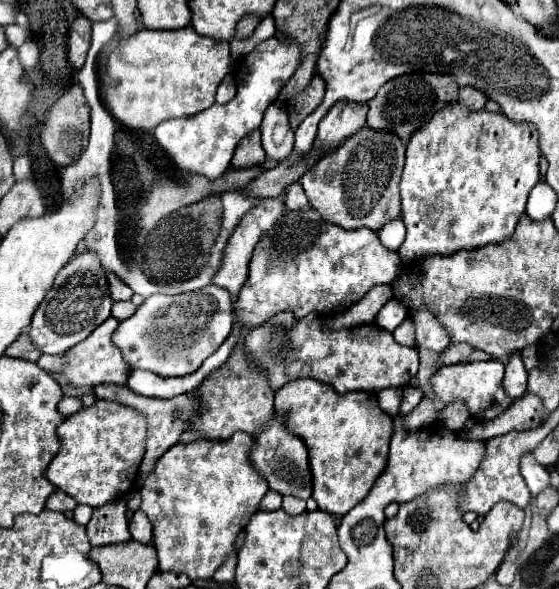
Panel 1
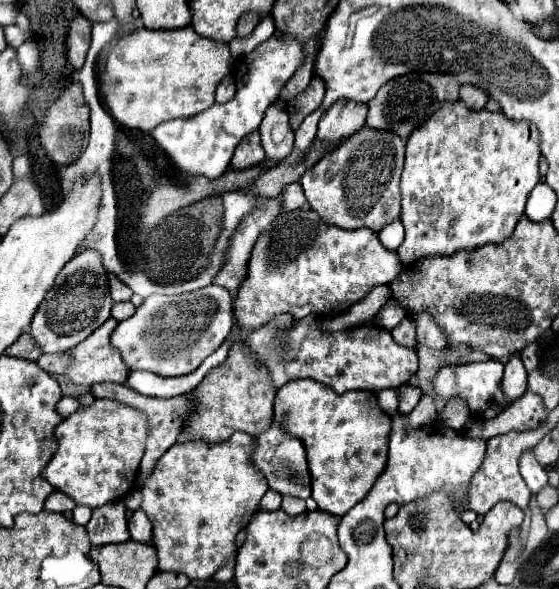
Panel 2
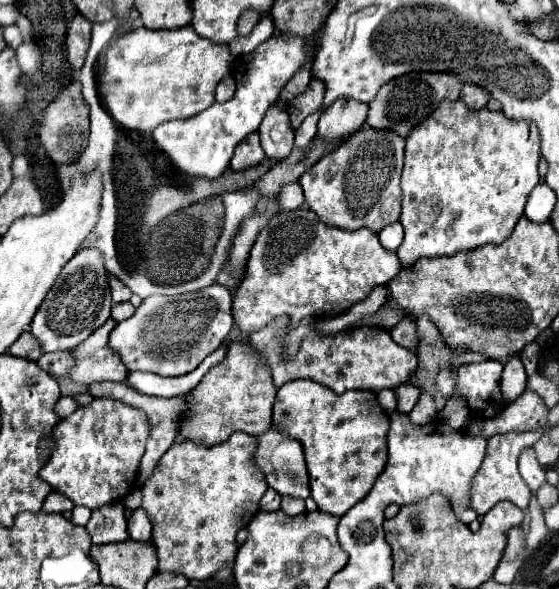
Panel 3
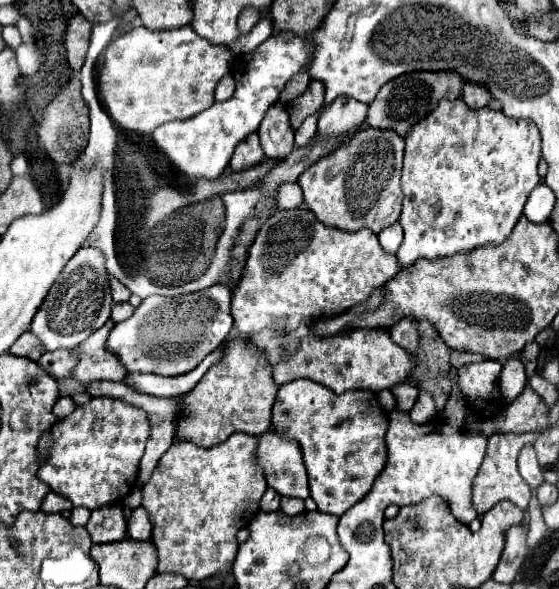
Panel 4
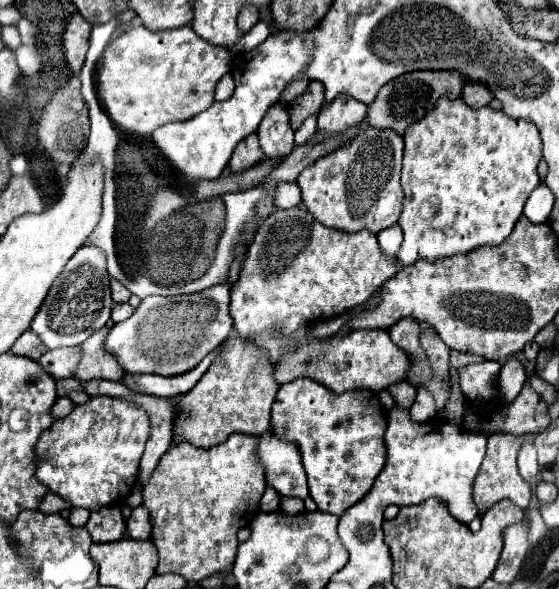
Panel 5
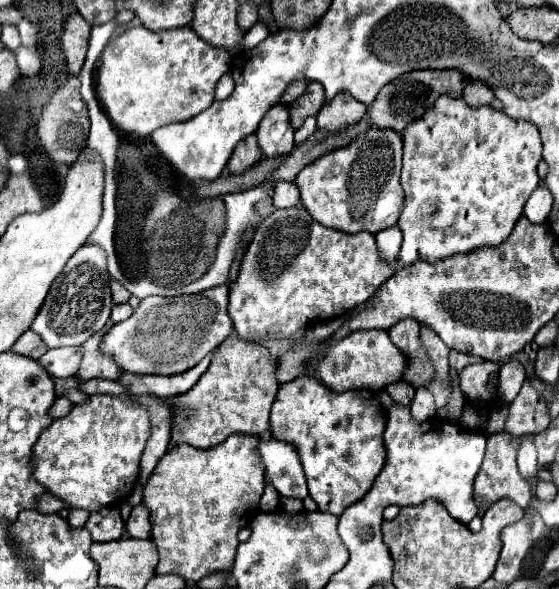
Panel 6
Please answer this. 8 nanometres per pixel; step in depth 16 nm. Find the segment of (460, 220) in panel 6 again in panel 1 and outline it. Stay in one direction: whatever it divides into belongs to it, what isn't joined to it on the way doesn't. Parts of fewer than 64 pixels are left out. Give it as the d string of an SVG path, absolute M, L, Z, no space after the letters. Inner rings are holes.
M460 102L444 106L420 130L416 130L406 146L406 164L400 180L402 218L406 224L406 240L398 248L404 264L412 264L422 256L454 254L508 238L526 210L530 190L538 184L540 148L536 128L518 124L500 112L470 112Z

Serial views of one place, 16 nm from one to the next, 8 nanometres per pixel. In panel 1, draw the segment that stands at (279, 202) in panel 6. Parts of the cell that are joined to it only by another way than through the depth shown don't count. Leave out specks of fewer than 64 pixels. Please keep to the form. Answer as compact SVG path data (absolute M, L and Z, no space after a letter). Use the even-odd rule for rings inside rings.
M290 184L286 188L286 194L284 194L284 200L286 200L286 210L306 210L310 204L308 204L308 198L304 194L304 188L302 184Z

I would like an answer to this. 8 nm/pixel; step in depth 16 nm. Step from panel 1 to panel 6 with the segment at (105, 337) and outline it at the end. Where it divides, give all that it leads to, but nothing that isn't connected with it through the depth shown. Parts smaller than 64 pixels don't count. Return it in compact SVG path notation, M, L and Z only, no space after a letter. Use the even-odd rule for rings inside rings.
M108 322L100 332L96 332L96 336L88 338L82 346L84 356L82 356L82 364L76 372L78 380L92 380L92 378L106 378L106 380L118 380L122 374L122 368L106 354L100 352L100 344L108 332L108 328L112 326L112 322Z

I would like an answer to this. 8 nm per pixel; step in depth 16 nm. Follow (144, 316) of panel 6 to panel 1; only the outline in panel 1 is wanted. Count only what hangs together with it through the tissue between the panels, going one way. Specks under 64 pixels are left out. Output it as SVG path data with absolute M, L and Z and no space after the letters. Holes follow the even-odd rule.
M208 284L188 294L154 294L146 298L134 316L120 322L112 340L132 370L142 368L158 376L188 376L220 348L232 332L232 324L232 298L228 290Z

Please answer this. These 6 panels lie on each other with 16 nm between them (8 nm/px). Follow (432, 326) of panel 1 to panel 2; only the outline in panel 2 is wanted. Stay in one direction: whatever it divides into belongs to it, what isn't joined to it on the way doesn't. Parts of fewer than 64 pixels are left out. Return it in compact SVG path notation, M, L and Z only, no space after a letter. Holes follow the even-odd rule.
M428 312L414 314L414 324L418 346L428 346L434 350L444 350L448 346L446 332L436 324L436 320Z

